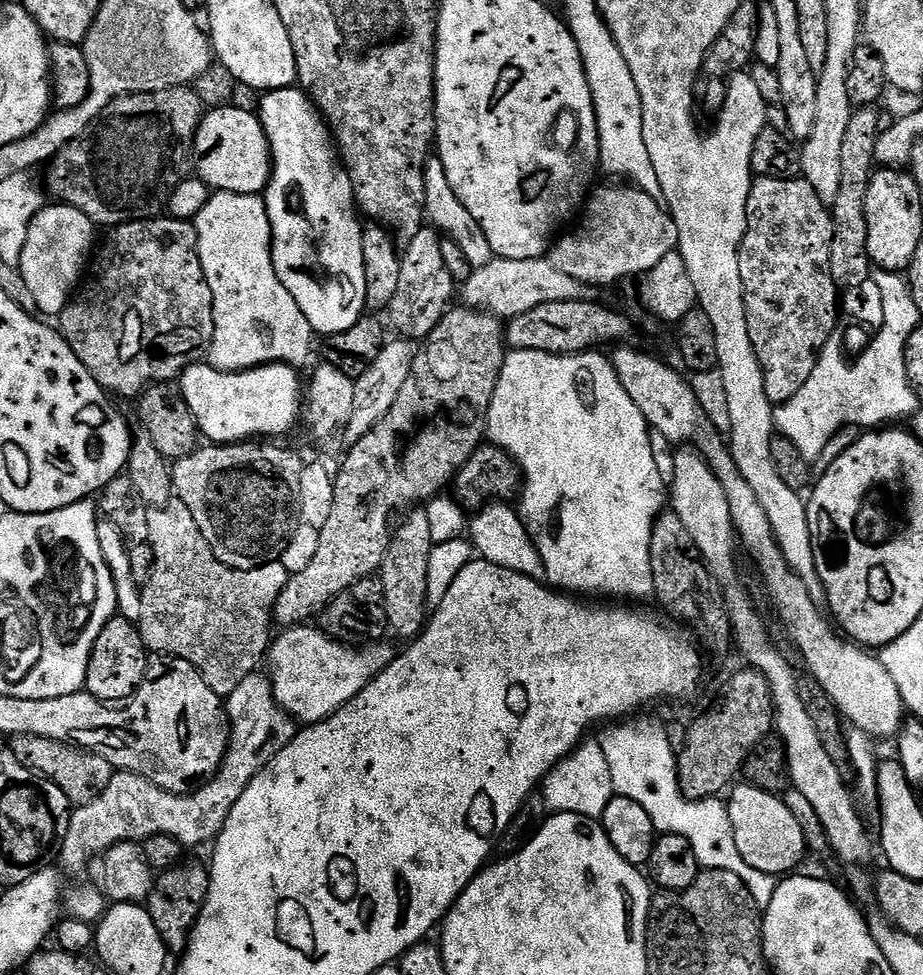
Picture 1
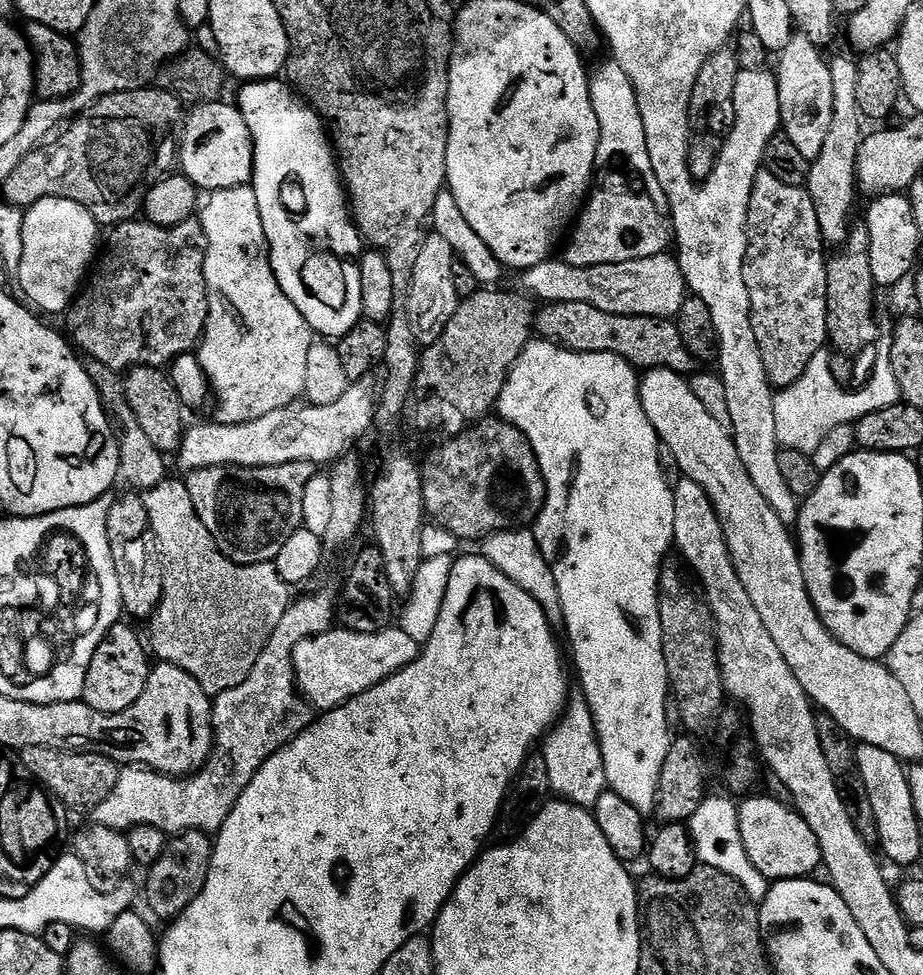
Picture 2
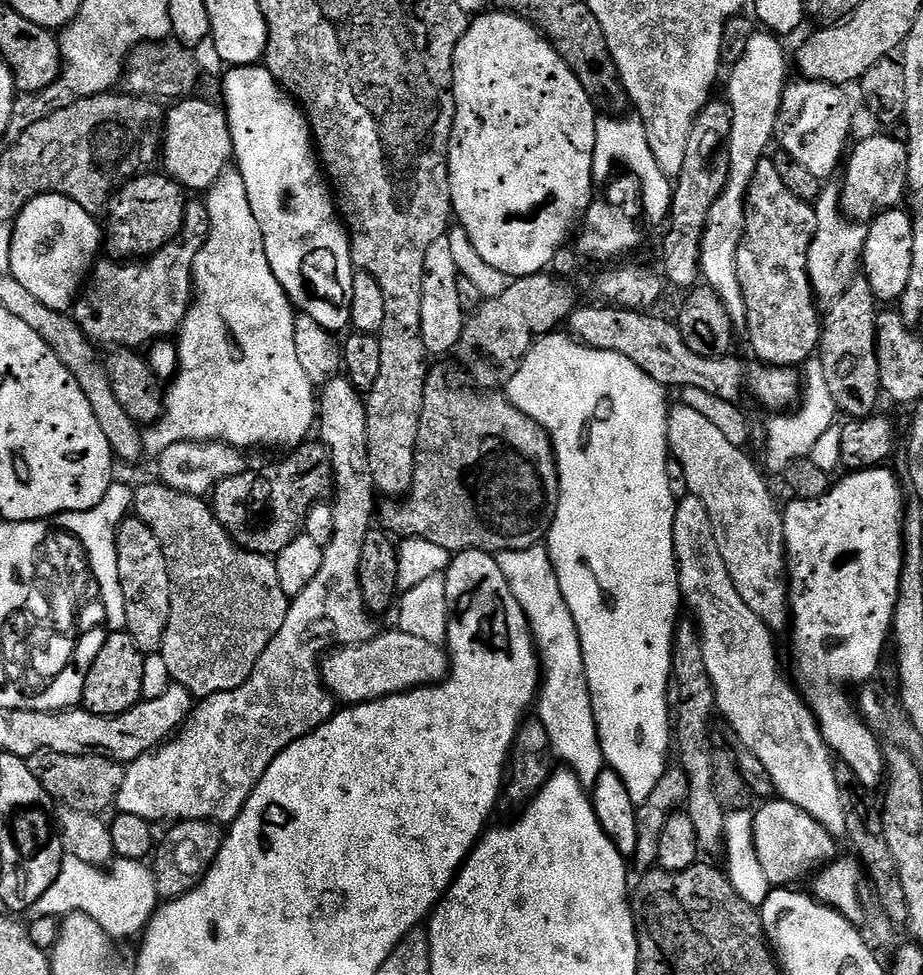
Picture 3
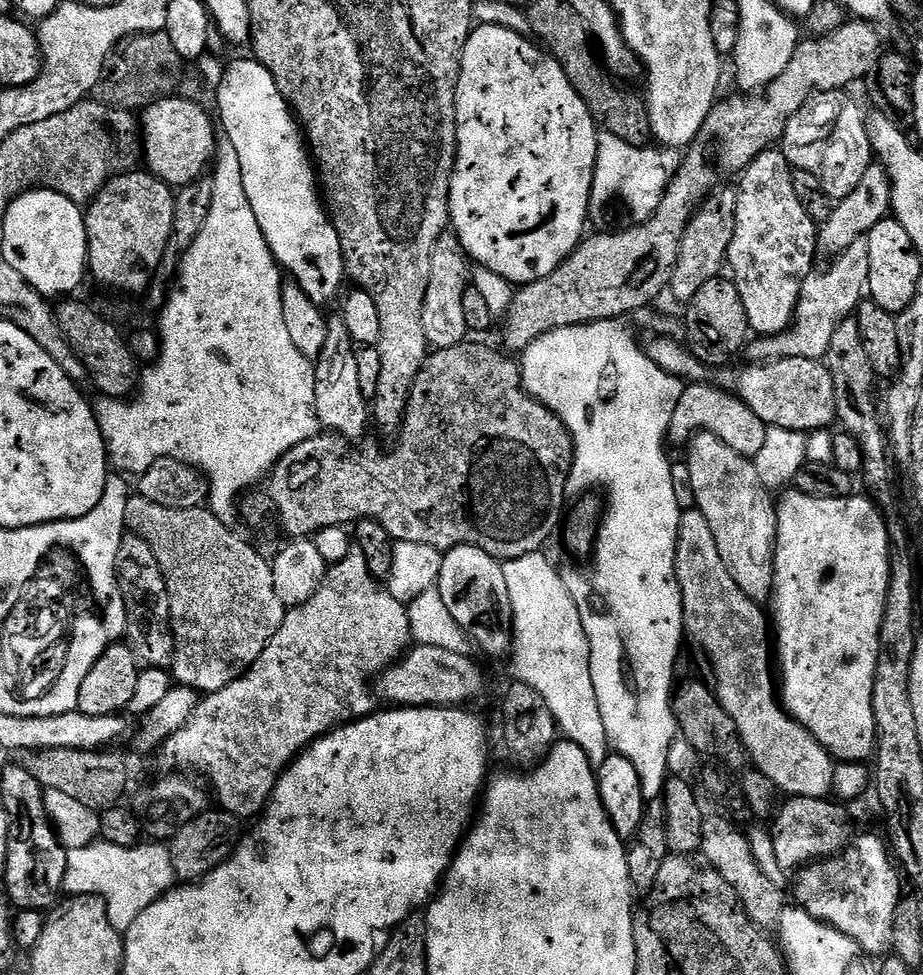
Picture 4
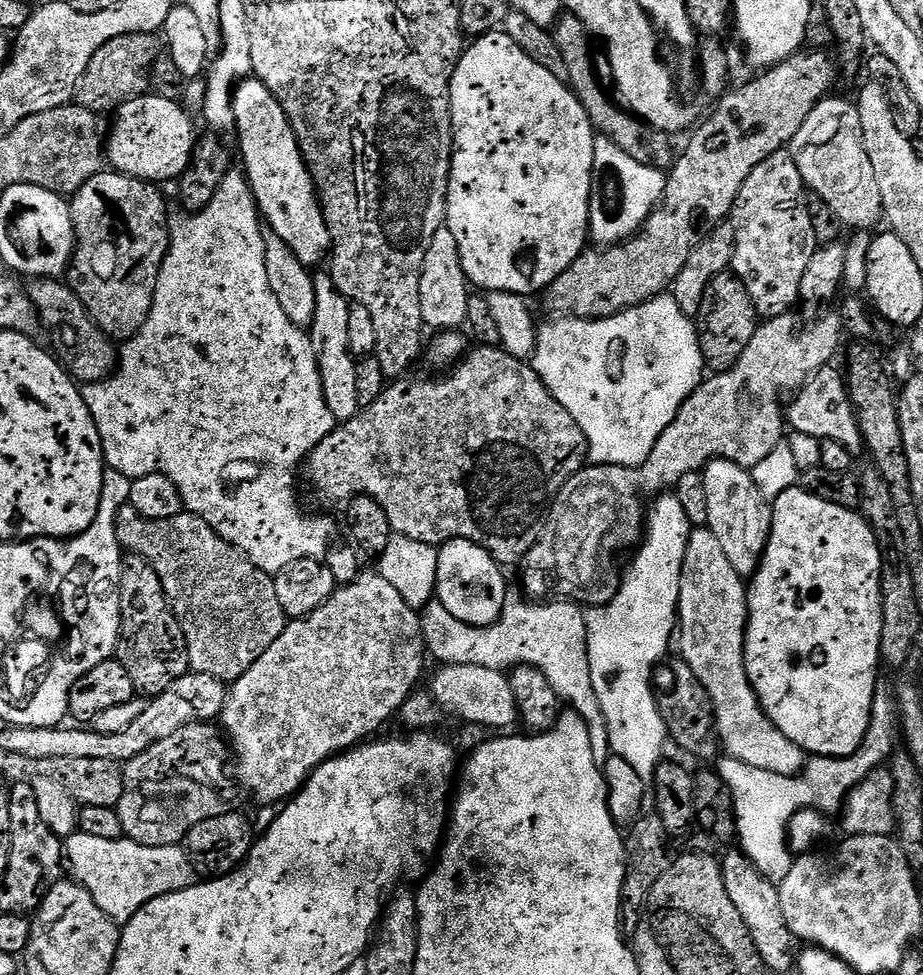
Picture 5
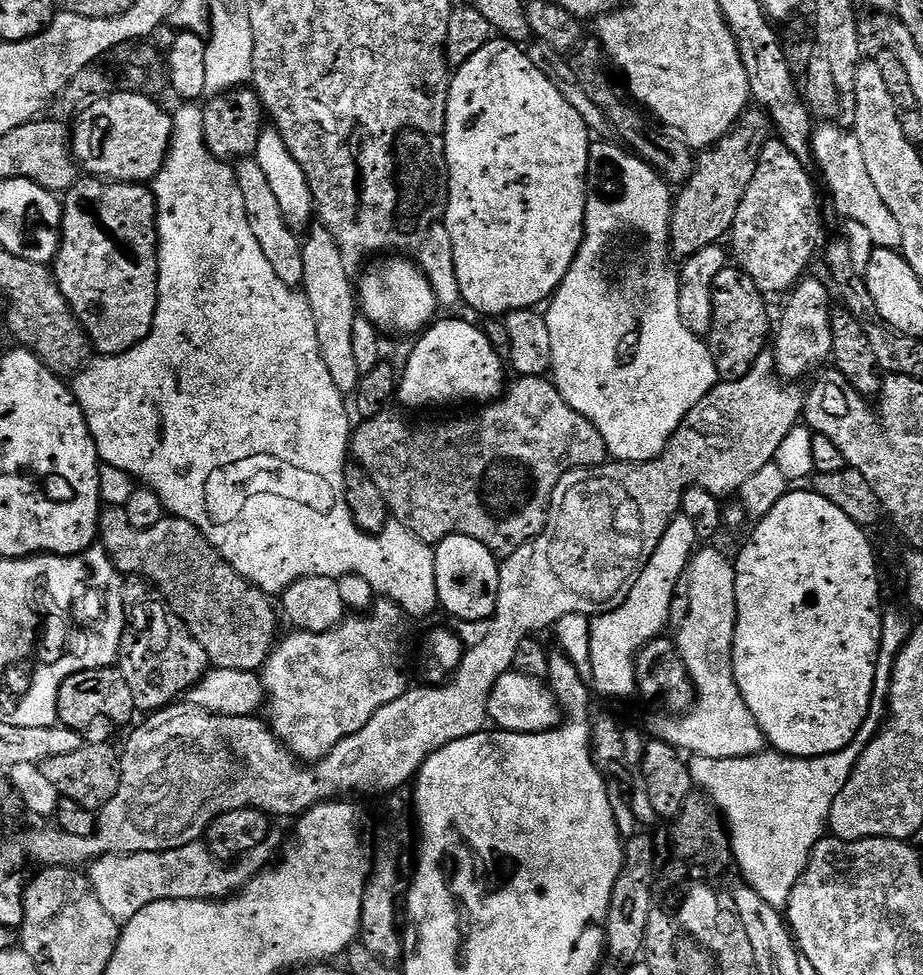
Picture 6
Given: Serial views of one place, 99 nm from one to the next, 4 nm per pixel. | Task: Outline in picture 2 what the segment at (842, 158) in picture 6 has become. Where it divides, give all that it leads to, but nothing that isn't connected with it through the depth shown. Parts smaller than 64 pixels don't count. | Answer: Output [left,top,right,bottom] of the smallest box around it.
[774,34,834,161]

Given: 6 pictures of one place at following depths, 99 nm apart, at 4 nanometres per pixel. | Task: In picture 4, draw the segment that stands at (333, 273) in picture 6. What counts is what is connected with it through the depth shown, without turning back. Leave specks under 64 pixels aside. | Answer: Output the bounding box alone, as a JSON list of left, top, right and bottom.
[314,319,370,442]

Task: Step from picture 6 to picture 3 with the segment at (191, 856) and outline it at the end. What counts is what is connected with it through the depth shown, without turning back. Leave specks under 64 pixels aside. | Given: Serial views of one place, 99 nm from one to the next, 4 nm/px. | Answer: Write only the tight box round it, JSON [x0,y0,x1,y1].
[35,859,162,942]

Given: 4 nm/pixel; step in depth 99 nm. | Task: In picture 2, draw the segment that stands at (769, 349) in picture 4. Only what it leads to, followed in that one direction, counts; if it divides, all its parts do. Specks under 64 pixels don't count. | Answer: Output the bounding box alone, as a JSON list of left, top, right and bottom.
[806,56,862,246]

